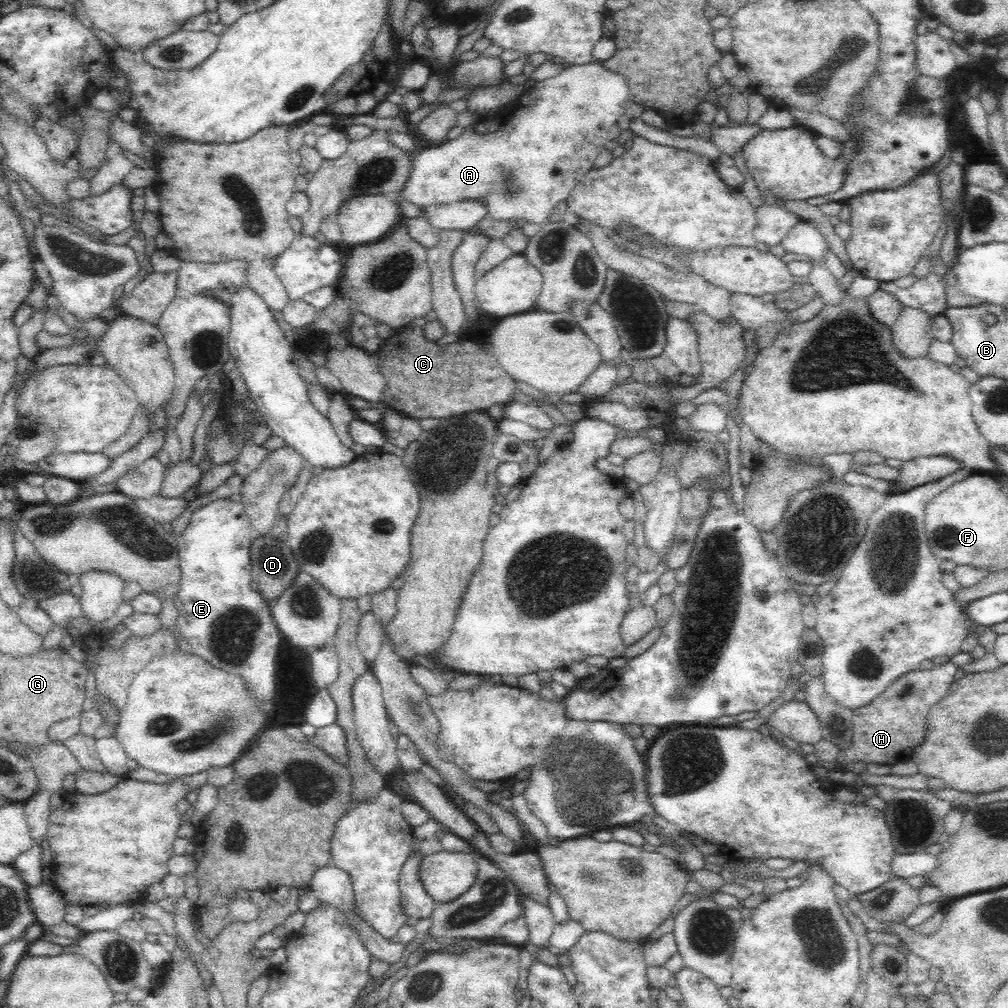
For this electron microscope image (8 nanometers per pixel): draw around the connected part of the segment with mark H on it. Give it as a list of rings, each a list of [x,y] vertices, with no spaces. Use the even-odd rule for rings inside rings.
[[[951,661],[934,664],[928,670],[913,669],[896,679],[880,696],[871,703],[853,710],[852,742],[848,748],[838,753],[836,762],[845,767],[850,762],[877,763],[880,765],[894,765],[898,762],[908,761],[916,746],[924,742],[926,736],[926,723],[929,710],[947,695],[951,684],[961,673],[960,668]]]

